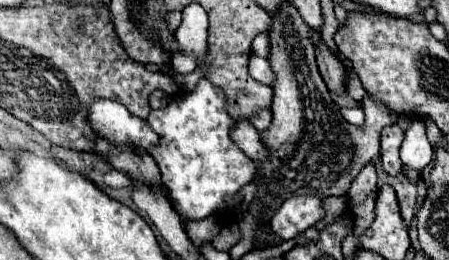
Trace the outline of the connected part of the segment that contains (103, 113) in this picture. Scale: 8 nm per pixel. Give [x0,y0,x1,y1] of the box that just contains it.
[90,99,158,151]

